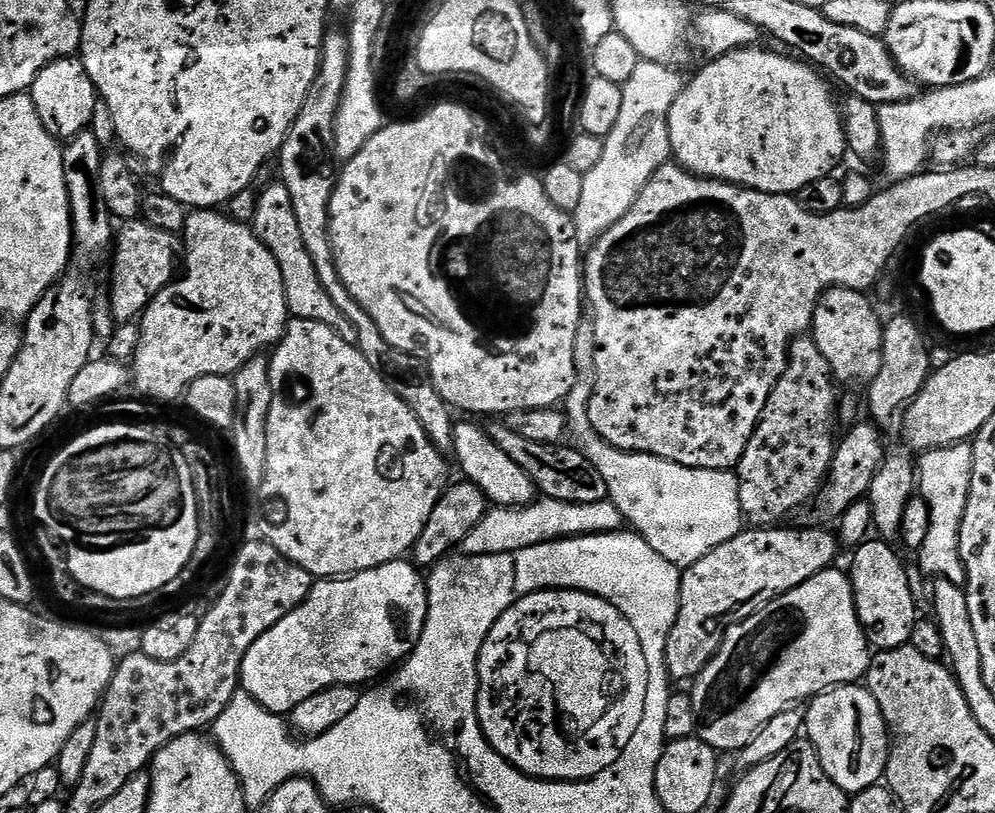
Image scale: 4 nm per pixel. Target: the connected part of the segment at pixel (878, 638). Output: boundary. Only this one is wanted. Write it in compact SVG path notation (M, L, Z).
M869 538L851 553L850 579L856 613L869 645L876 650L905 647L918 619L918 600L910 590L908 568L892 548L895 547L887 540Z

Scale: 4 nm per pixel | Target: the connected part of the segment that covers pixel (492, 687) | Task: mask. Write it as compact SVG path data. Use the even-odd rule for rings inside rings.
M545 590L531 592L529 596L522 598L513 608L506 610L506 614L502 614L502 618L498 618L498 622L490 630L480 651L480 662L476 669L480 675L476 713L484 737L515 768L542 780L588 780L591 776L597 776L602 770L606 770L618 759L622 750L630 746L630 738L634 738L638 730L638 722L642 722L642 710L646 710L648 667L646 654L642 654L642 642L638 642L638 634L634 626L630 626L630 622L609 600L604 600L601 596L591 596L588 592Z

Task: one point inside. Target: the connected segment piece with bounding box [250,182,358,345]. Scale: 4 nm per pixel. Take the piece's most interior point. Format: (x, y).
(273, 221)

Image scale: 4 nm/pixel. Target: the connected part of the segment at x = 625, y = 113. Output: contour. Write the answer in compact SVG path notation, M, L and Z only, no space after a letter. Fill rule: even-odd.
M641 60L634 74L630 74L630 78L622 85L622 110L618 114L618 122L614 122L614 130L610 130L610 134L604 137L604 153L598 161L598 166L584 173L582 199L578 201L578 210L570 213L581 249L591 248L598 238L602 238L606 230L610 230L610 226L614 226L614 222L626 218L630 206L634 206L638 194L648 185L650 178L654 178L654 174L661 166L669 163L672 156L668 125L670 106L674 106L674 98L678 98L686 83L685 77L680 77L676 70L667 64Z

